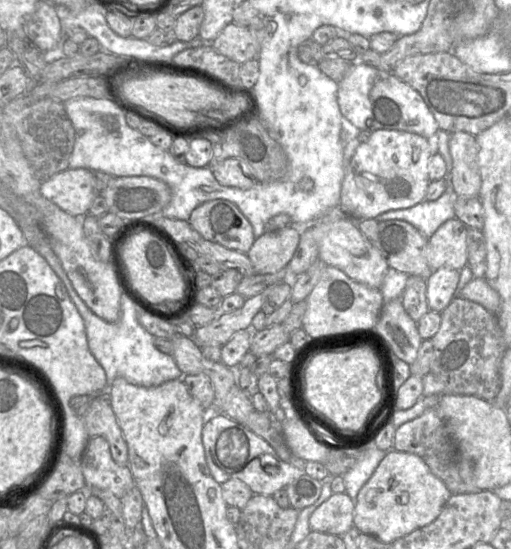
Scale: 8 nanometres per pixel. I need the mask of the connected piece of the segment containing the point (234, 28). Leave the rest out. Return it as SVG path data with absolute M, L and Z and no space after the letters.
M231 22L211 42L211 46L227 58L243 64L258 57L261 44L247 27Z

